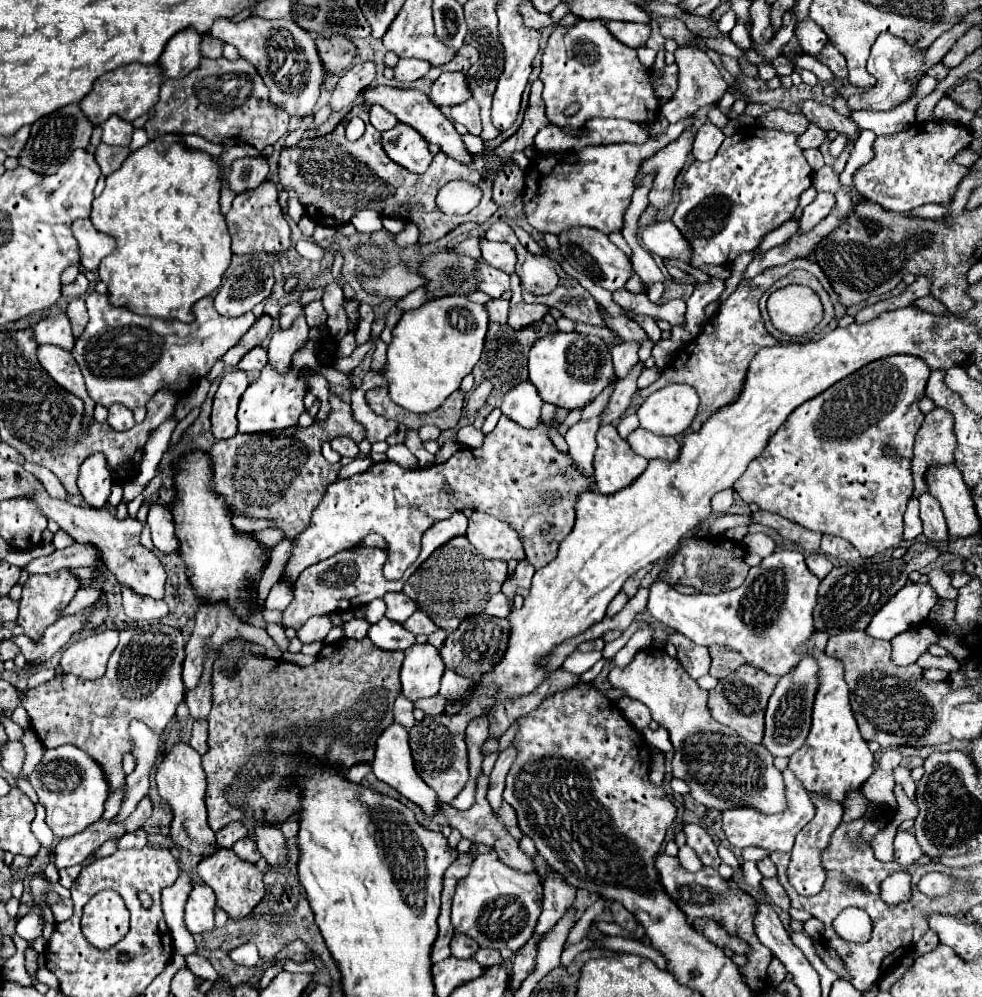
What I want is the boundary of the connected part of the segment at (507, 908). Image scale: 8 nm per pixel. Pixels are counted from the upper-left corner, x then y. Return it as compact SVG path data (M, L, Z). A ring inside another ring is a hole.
M489 850L485 854L479 854L471 864L471 872L457 882L457 892L451 906L451 922L457 934L473 938L481 948L495 948L495 950L509 948L517 952L533 936L537 918L541 914L541 902L543 902L541 876L537 872L519 872L513 870L511 866L503 866L503 862L497 858L497 852Z

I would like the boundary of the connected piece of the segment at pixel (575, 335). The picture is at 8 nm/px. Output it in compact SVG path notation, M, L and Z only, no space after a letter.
M549 332L529 350L529 380L539 390L539 396L567 410L593 402L613 374L611 352L605 342L581 332Z

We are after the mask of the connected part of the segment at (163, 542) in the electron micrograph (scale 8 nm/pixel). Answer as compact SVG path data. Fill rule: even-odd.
M151 504L147 514L147 524L151 528L151 538L155 548L159 548L165 554L175 552L179 548L179 542L173 532L173 516L165 506Z

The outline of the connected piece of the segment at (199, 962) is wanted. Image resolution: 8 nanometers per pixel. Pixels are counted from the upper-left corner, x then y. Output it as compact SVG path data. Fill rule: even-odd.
M198 954L187 956L186 962L191 971L204 980L215 981L219 978L209 961Z

